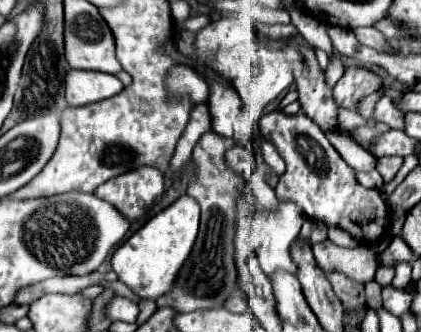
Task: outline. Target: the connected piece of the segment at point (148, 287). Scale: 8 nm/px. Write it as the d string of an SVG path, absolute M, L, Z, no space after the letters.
M182 195L170 207L154 215L142 229L138 229L124 245L114 251L112 269L118 273L120 281L124 281L136 295L156 301L158 297L172 291L174 281L196 241L198 221L200 211L196 201L192 201L188 195Z

